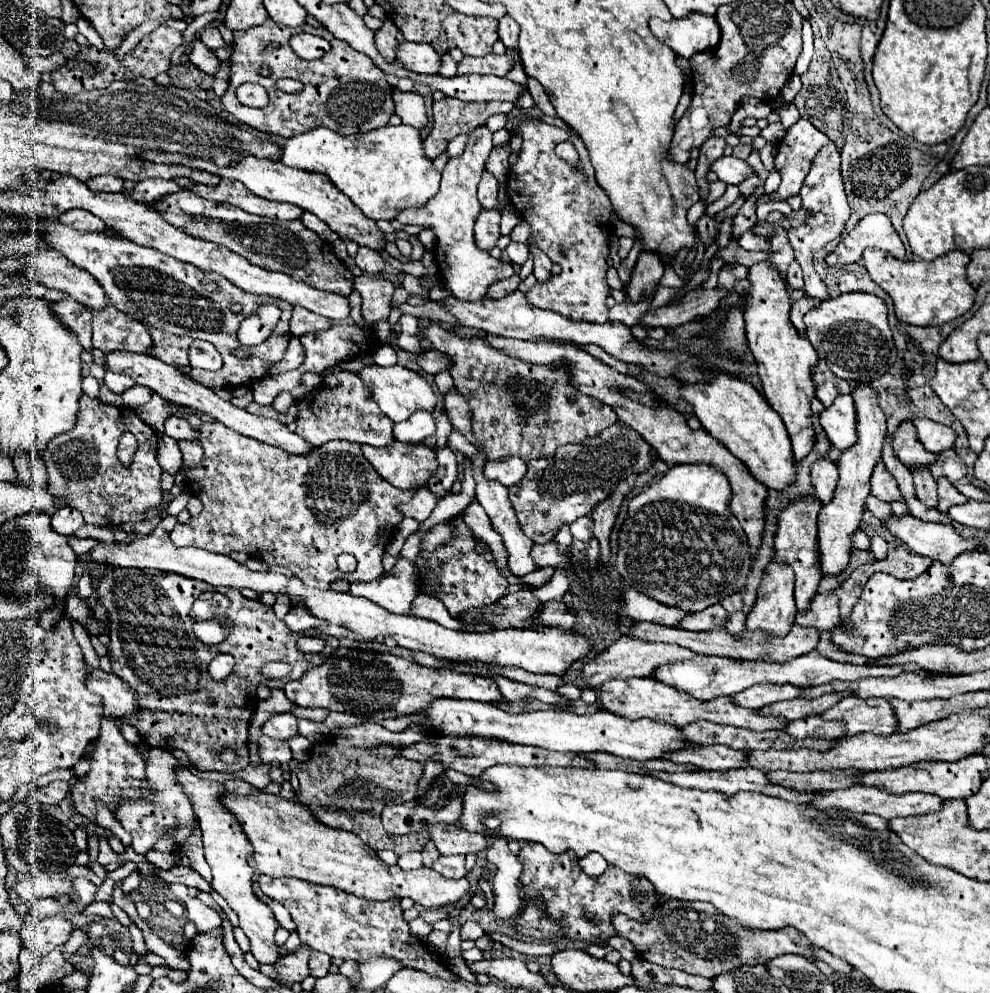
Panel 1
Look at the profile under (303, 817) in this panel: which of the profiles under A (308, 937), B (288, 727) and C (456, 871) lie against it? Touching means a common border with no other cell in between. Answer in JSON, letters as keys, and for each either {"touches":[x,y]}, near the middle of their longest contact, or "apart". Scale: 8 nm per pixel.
{"A":{"touches":[330,886]},"B":"apart","C":{"touches":[445,876]}}

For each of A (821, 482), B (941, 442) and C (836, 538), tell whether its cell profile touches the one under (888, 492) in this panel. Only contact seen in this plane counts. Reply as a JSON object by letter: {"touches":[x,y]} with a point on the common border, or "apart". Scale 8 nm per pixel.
{"A":"apart","B":"apart","C":{"touches":[870,477]}}

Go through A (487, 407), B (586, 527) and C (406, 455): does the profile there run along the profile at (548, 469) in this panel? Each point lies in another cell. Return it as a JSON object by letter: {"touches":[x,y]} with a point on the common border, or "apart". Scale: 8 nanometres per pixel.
{"A":{"touches":[571,443]},"B":{"touches":[579,518]},"C":"apart"}

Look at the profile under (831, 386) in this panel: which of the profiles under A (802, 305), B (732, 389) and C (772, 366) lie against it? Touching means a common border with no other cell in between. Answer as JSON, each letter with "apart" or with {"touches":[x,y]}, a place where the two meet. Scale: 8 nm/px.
{"A":"apart","B":"apart","C":{"touches":[814,378]}}

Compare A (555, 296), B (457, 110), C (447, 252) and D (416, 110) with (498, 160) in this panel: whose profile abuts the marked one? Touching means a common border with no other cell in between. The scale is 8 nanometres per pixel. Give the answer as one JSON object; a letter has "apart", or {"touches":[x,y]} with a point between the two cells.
{"A":{"touches":[508,173]},"B":"apart","C":{"touches":[487,158]},"D":"apart"}

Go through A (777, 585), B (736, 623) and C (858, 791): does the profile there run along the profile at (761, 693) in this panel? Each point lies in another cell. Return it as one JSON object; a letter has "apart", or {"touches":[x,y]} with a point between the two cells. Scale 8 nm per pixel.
{"A":"apart","B":"apart","C":"apart"}

